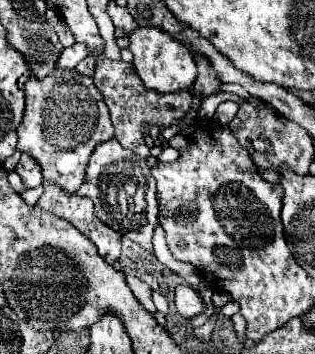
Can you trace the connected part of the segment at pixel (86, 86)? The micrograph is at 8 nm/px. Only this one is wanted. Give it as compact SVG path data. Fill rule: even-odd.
M53 70L45 78L31 76L25 82L25 114L21 124L17 126L17 150L27 152L33 156L39 166L43 168L43 180L51 180L59 184L65 192L75 192L85 182L85 170L89 164L89 158L99 142L113 138L113 126L109 120L109 110L99 94L99 90L93 86L93 80L89 76L79 74L77 70Z

